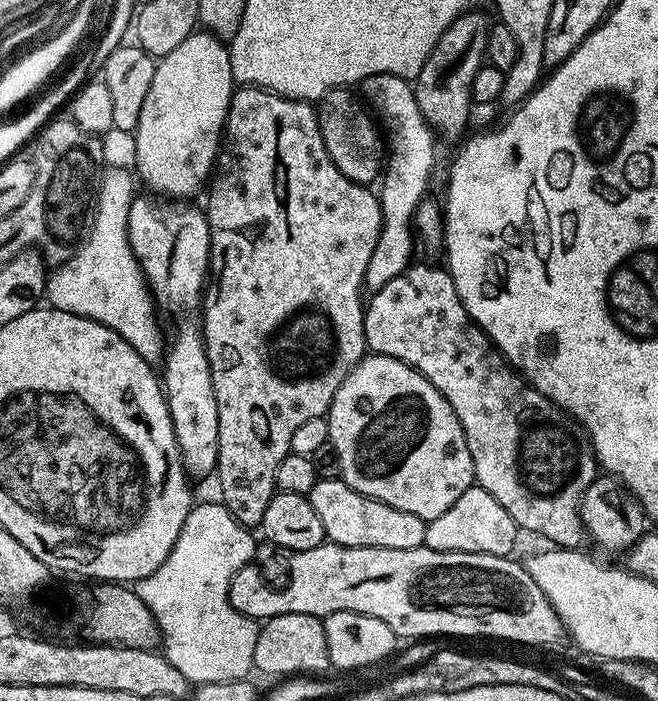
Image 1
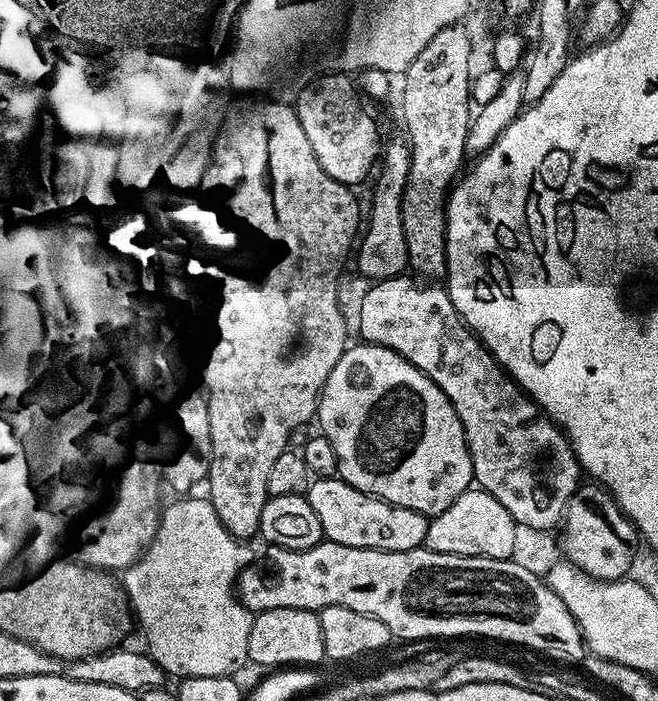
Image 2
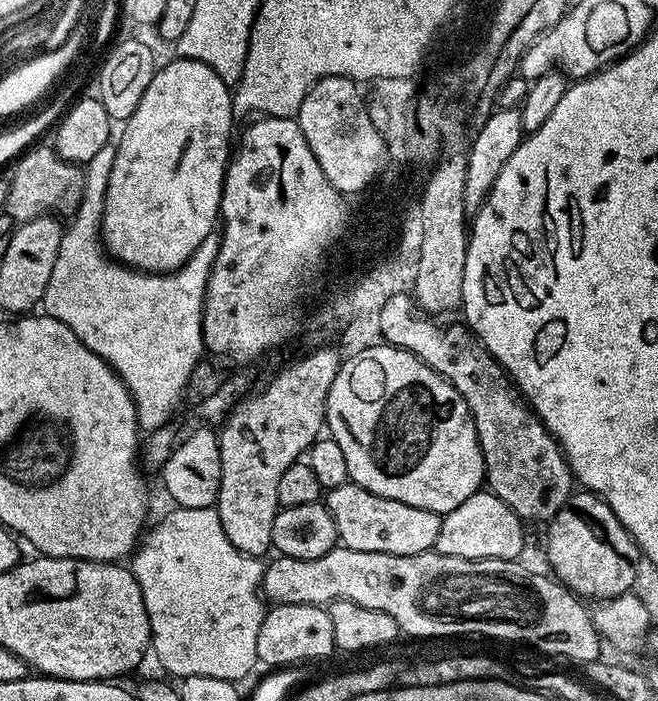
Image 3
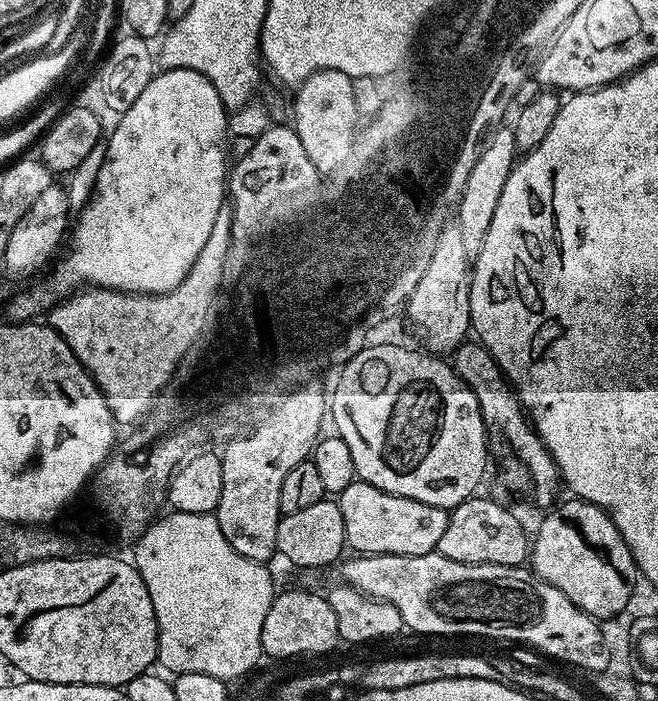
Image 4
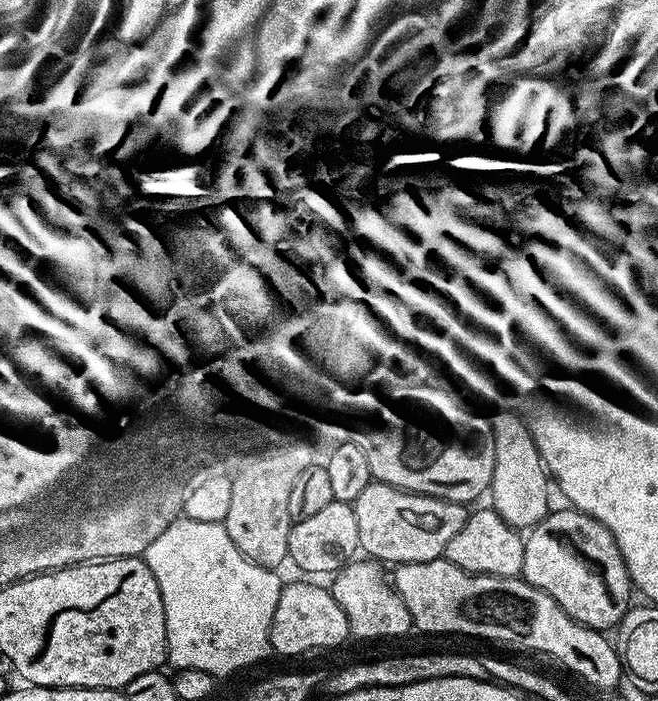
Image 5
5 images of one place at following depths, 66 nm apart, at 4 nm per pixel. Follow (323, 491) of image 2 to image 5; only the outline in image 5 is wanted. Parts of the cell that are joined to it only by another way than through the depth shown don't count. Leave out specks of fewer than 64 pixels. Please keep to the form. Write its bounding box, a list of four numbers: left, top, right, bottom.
[351,482,469,566]

